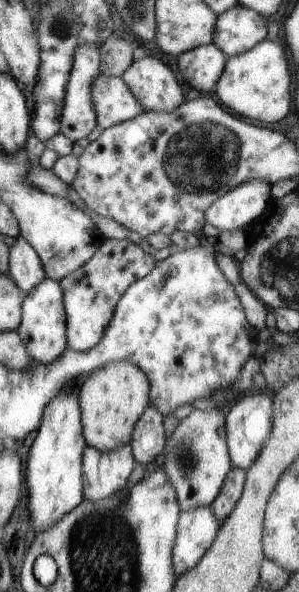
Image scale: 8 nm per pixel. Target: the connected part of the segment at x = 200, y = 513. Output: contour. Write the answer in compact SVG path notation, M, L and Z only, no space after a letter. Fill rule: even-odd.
M209 505L179 510L171 549L171 568L176 576L196 565L212 543L219 525Z

